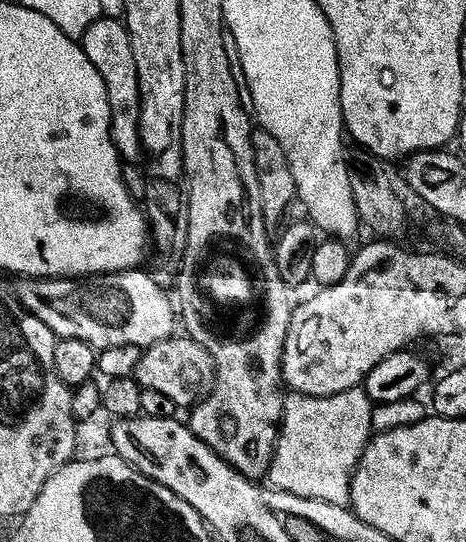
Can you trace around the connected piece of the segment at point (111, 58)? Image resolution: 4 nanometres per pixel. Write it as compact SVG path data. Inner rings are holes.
M100 17L83 32L79 42L87 53L91 65L95 65L95 69L99 69L99 77L103 77L103 81L107 85L109 116L111 117L109 131L113 134L113 144L117 147L122 160L129 161L136 157L137 151L139 153L142 150L142 143L138 127L140 93L128 29L120 18Z

